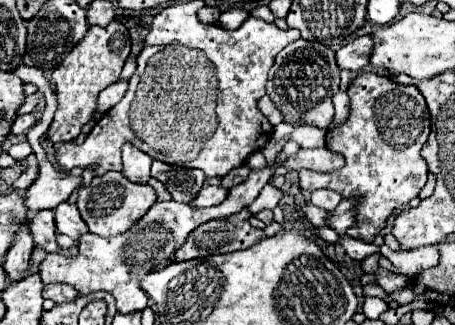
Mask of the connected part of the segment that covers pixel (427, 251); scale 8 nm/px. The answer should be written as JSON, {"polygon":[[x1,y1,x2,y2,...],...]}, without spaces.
{"polygon":[[384,244,380,250,394,264,394,268,400,270,408,278,414,278,422,270,434,268,438,264,438,246,422,246,416,250,394,252]]}

